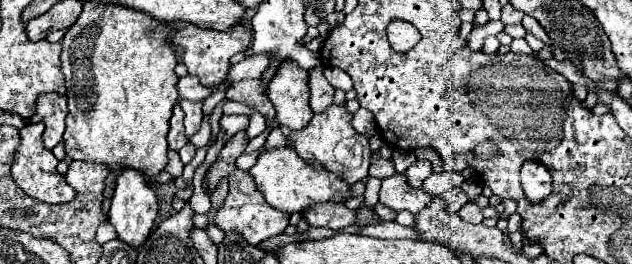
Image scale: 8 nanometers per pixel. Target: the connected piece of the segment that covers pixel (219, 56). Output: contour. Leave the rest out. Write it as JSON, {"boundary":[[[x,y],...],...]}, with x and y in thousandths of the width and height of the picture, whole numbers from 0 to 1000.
{"boundary":[[[296,91],[293,106],[280,114],[271,136],[271,159],[274,159],[274,174],[283,174],[290,189],[286,235],[296,250],[299,280],[312,288],[321,326],[334,333],[334,326],[350,318],[356,303],[356,280],[359,280],[359,265],[366,250],[362,242],[366,212],[394,182],[394,167],[397,167],[397,114],[388,106],[384,91],[375,91],[366,114],[359,114],[359,121],[328,114],[328,106],[309,98],[309,91]]]}

